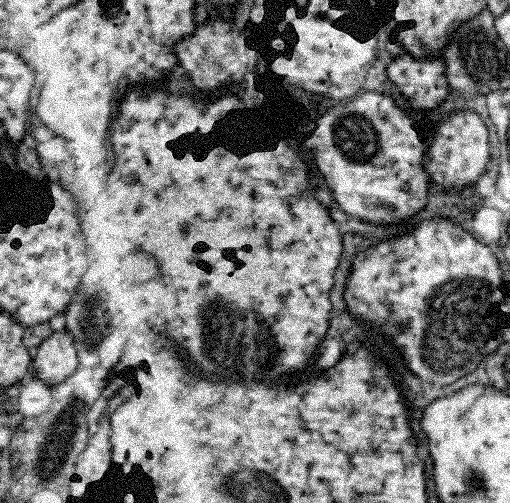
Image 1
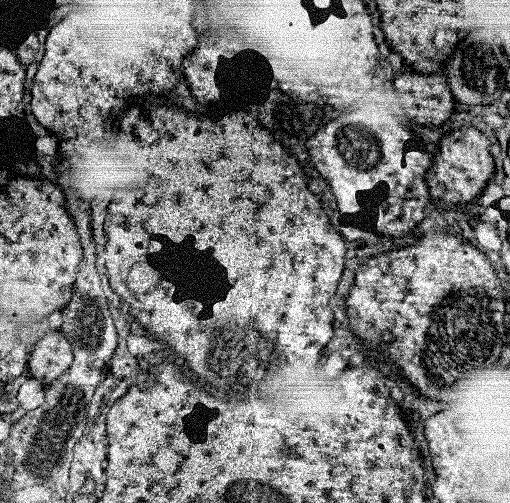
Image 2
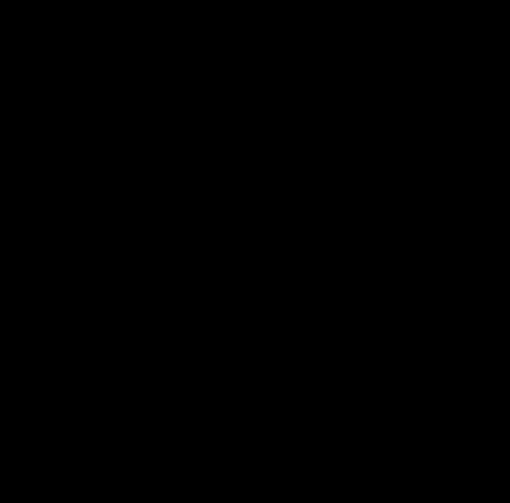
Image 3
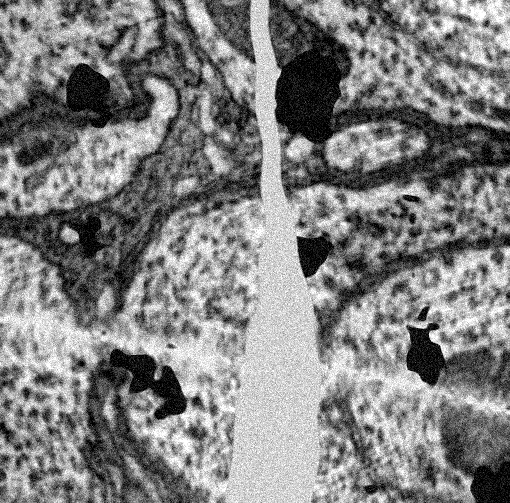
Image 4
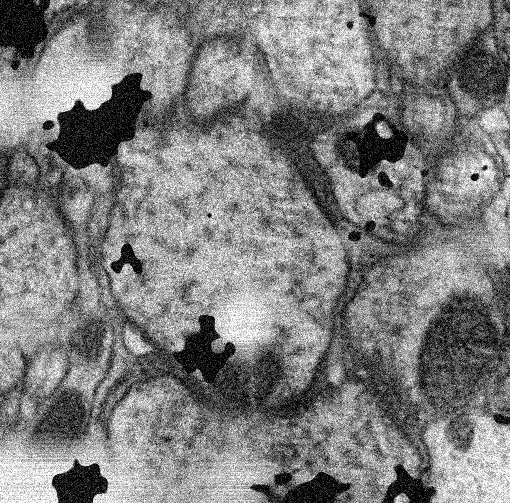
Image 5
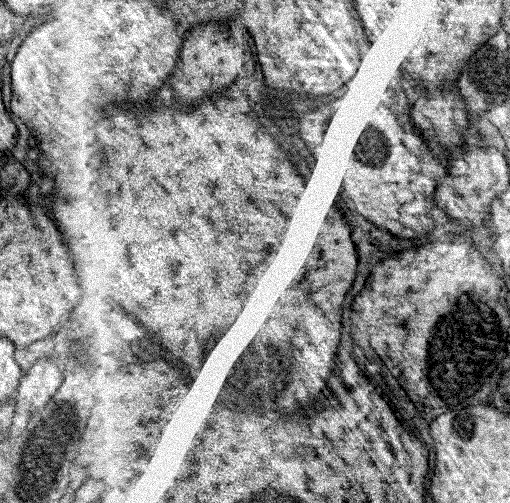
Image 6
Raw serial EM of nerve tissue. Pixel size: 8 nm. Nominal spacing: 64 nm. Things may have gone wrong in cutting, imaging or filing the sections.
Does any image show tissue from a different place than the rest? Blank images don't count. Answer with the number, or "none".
4

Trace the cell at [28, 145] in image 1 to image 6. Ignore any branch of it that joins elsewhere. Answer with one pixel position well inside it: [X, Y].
[15, 180]

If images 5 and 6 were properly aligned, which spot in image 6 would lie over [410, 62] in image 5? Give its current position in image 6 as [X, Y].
[421, 57]

